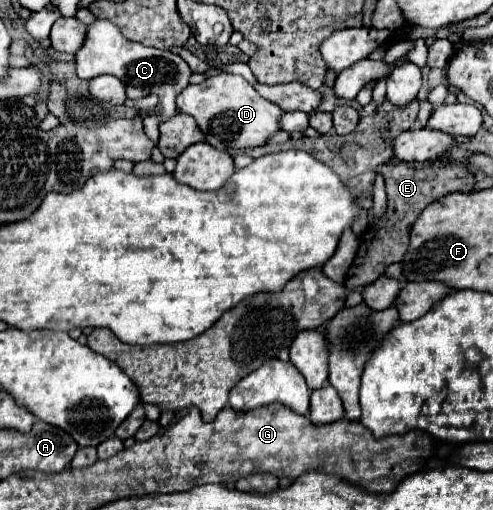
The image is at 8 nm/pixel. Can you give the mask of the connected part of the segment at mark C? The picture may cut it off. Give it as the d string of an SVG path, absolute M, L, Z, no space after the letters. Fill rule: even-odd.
M95 20L87 26L87 36L83 48L75 54L75 64L77 64L77 76L85 80L91 80L101 74L117 76L127 86L127 96L131 100L145 98L147 94L157 94L163 104L157 116L161 116L163 120L169 120L171 116L177 114L175 98L189 84L191 76L191 70L181 56L169 50L147 48L139 42L131 42L109 20Z

